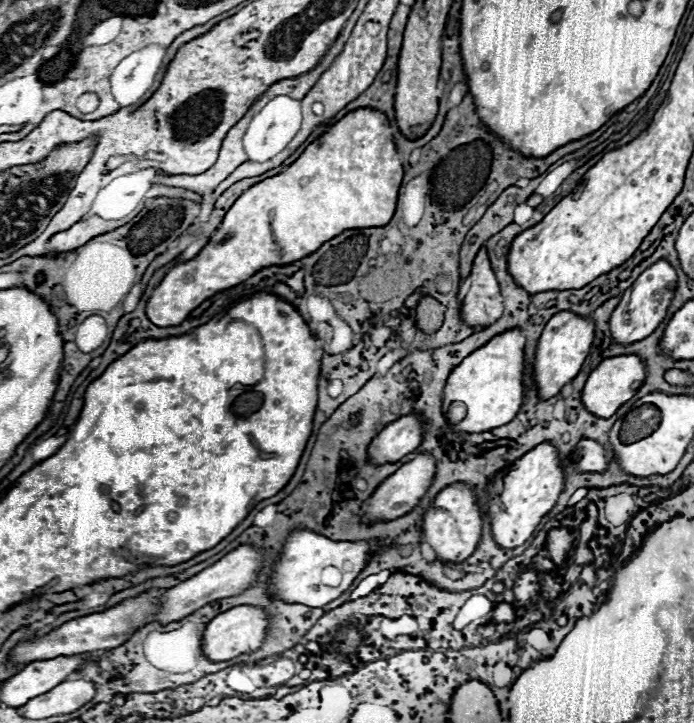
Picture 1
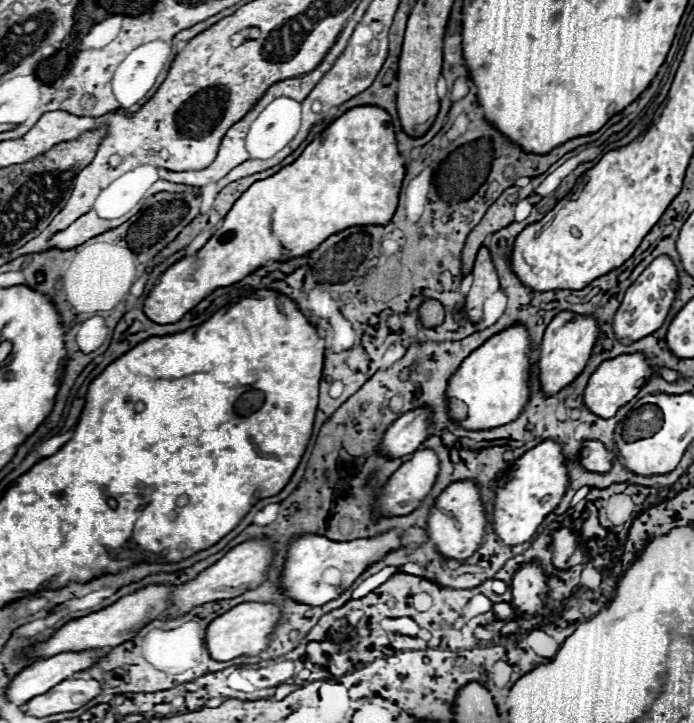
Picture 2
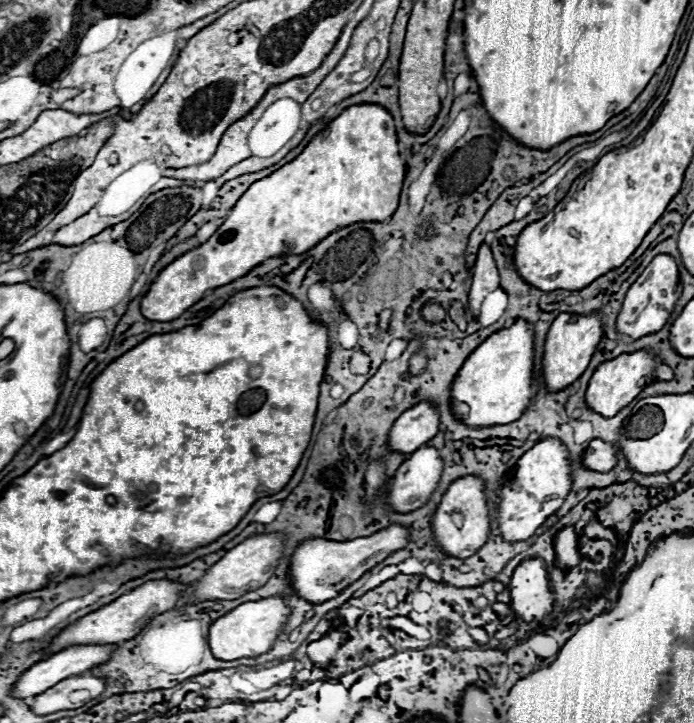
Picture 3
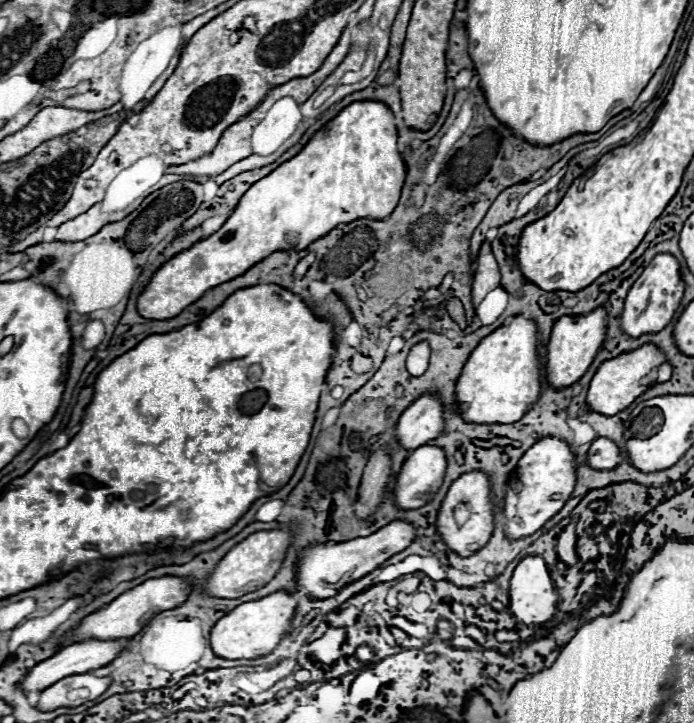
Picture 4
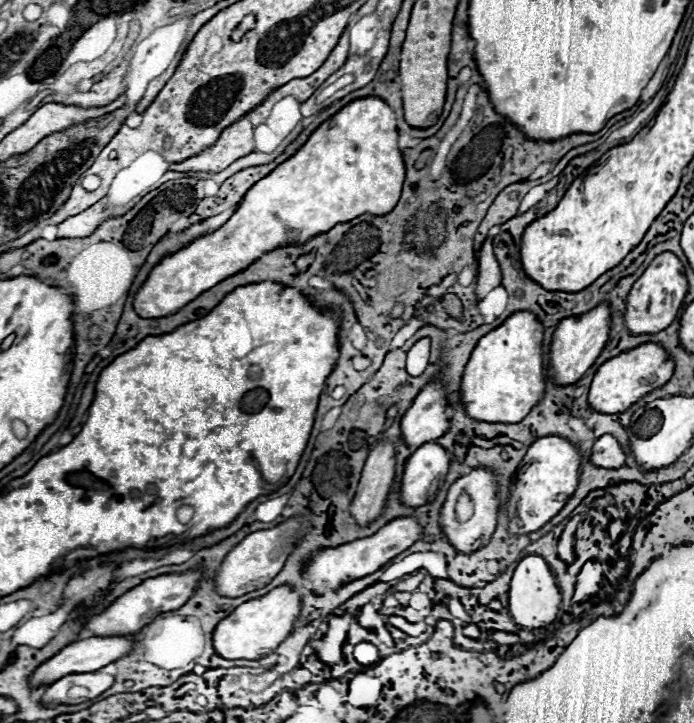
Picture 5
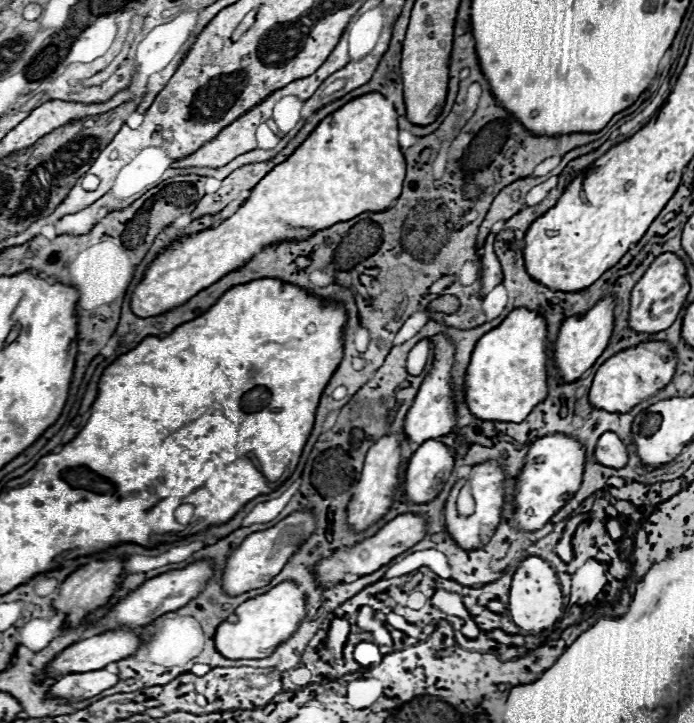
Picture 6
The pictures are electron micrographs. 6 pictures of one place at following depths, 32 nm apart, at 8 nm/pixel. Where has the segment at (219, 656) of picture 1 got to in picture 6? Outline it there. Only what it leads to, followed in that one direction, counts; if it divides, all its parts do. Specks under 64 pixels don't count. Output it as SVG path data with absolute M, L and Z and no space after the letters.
M286 580L278 586L274 586L272 590L268 590L266 594L254 596L254 598L246 600L244 604L240 604L236 608L234 616L218 626L216 636L214 636L216 648L222 656L232 658L232 660L266 658L296 632L304 614L306 614L306 590L304 590L304 586L300 586L292 580Z

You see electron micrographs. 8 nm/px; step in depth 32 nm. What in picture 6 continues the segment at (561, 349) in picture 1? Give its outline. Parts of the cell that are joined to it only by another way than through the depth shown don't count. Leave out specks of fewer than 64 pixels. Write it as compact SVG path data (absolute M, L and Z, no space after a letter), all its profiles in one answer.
M606 294L588 312L570 316L562 322L554 344L554 364L560 370L564 382L574 382L600 358L614 330L614 308L616 308L616 298Z

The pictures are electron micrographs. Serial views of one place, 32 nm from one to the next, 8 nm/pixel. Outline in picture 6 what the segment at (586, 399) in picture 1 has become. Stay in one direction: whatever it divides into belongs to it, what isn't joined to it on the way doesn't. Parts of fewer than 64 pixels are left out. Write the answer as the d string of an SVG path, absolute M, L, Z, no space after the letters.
M642 342L610 356L596 372L590 388L590 404L606 412L628 412L666 388L676 372L678 356L668 342Z

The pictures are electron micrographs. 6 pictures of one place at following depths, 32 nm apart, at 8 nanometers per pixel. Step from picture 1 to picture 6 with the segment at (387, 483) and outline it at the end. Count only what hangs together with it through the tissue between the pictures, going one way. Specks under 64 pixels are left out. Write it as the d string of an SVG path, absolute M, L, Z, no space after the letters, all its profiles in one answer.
M426 440L406 468L406 496L410 502L430 502L446 484L454 468L454 452L440 440Z

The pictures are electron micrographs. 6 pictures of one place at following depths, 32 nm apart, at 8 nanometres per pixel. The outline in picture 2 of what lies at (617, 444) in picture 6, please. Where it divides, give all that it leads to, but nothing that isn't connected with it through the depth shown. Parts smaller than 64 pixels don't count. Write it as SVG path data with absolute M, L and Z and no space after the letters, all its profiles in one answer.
M600 440L584 442L584 448L580 452L580 466L584 470L608 472L612 468L612 462L614 462L614 452Z

